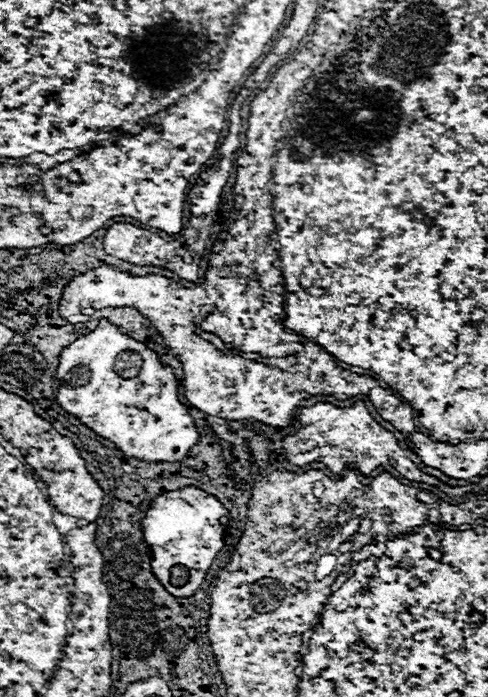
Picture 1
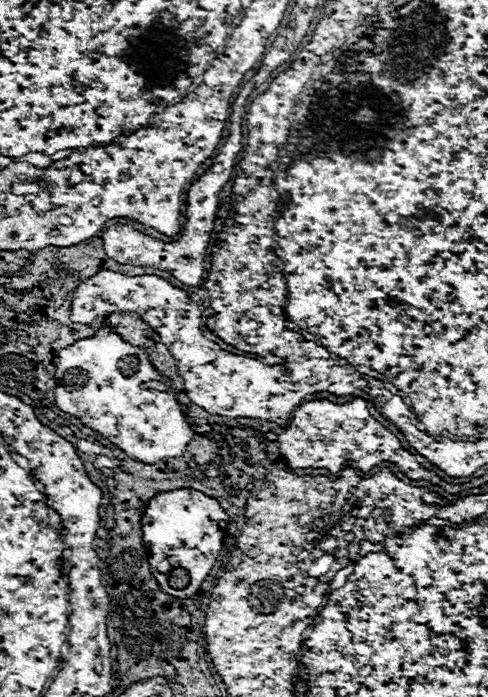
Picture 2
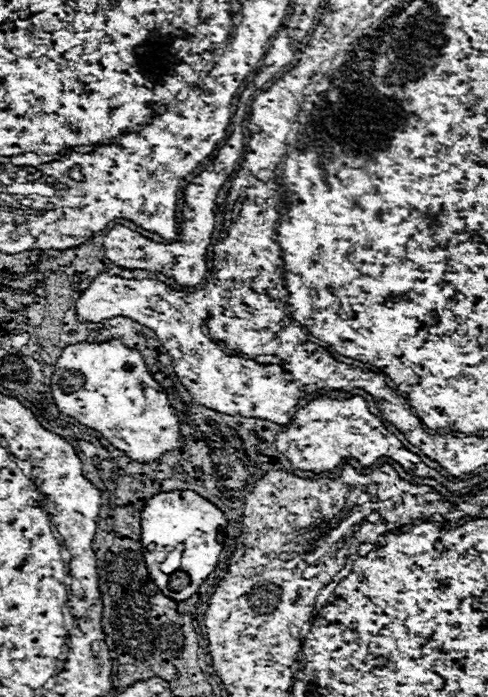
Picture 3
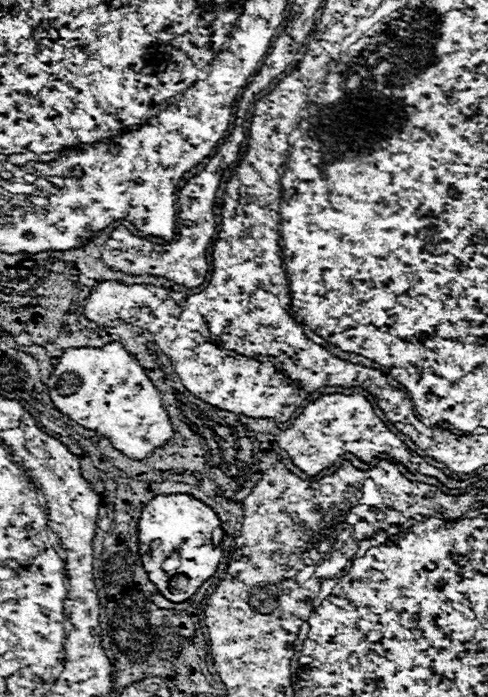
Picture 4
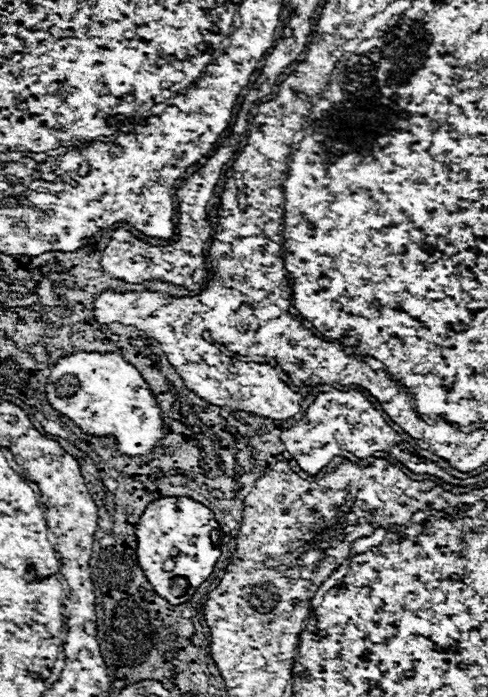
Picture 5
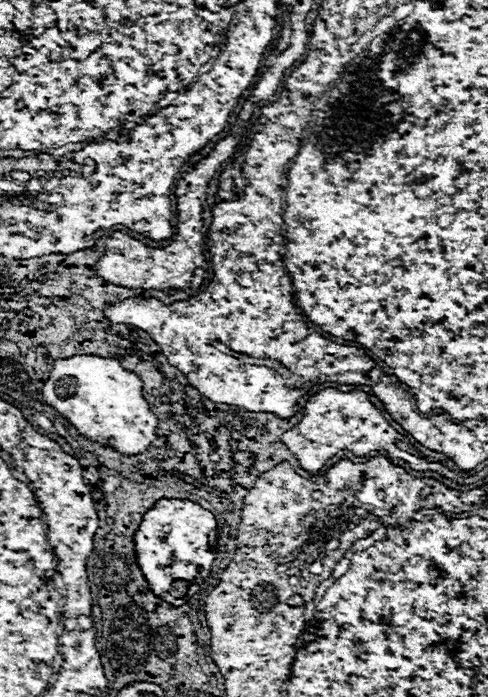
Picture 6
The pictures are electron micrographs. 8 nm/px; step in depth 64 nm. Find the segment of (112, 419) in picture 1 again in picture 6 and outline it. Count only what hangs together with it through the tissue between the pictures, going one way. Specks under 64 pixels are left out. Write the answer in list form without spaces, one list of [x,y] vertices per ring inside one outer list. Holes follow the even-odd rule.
[[[76,354],[56,360],[42,394],[44,402],[68,418],[82,436],[110,444],[124,456],[142,454],[156,440],[158,418],[144,398],[142,380],[134,372],[124,370],[116,358]]]

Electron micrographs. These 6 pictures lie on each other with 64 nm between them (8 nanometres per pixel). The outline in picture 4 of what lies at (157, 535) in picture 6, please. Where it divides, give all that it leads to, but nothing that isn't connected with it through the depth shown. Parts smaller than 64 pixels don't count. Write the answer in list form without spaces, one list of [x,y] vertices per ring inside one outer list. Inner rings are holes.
[[[164,494],[164,496],[152,498],[146,504],[140,516],[140,524],[138,524],[138,540],[140,540],[138,550],[140,550],[142,564],[148,572],[148,578],[152,580],[152,584],[156,584],[162,596],[174,602],[190,600],[192,594],[202,586],[202,582],[216,572],[216,566],[222,558],[222,550],[212,544],[212,532],[216,526],[220,526],[218,514],[210,506],[206,506],[204,502],[200,502],[198,498],[190,494]],[[174,552],[180,556],[180,566],[174,572],[164,572],[162,562]],[[174,574],[188,576],[190,586],[186,592],[180,592],[180,594],[170,592],[168,582]]]

